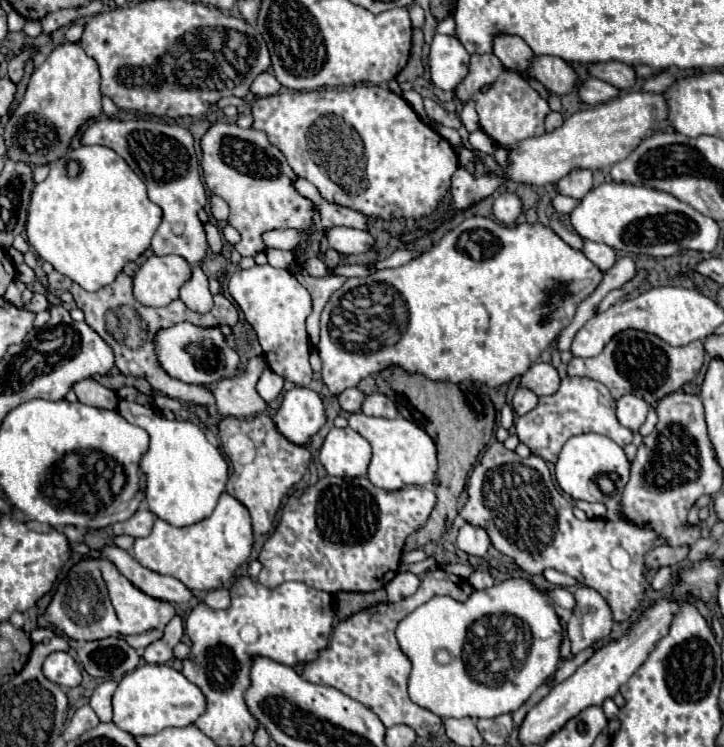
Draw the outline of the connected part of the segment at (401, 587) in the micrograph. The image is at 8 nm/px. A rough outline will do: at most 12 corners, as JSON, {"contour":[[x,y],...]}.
{"contour":[[399,572],[387,586],[389,602],[399,602],[419,588],[413,572]]}

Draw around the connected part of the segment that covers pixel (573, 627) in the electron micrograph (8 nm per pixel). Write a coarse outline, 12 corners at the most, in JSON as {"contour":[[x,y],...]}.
{"contour":[[589,586],[575,590],[571,652],[609,636],[613,614]]}

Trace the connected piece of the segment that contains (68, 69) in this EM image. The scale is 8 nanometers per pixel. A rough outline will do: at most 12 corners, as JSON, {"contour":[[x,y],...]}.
{"contour":[[61,42],[5,126],[7,156],[53,164],[101,114],[99,68]]}

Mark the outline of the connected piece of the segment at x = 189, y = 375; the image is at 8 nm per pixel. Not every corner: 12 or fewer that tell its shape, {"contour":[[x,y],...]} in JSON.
{"contour":[[219,328],[159,330],[167,374],[189,384],[237,376],[237,352]]}

